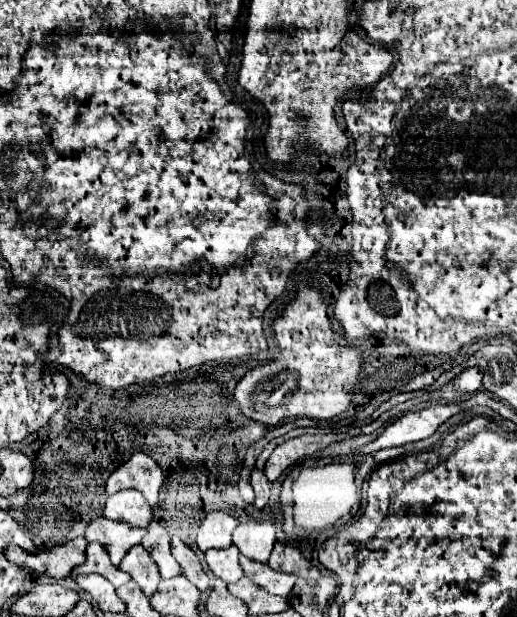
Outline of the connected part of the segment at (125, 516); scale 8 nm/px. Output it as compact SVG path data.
M124 489L108 497L104 507L104 517L120 523L128 523L130 527L148 527L152 521L152 507L144 501L142 493L134 489Z

